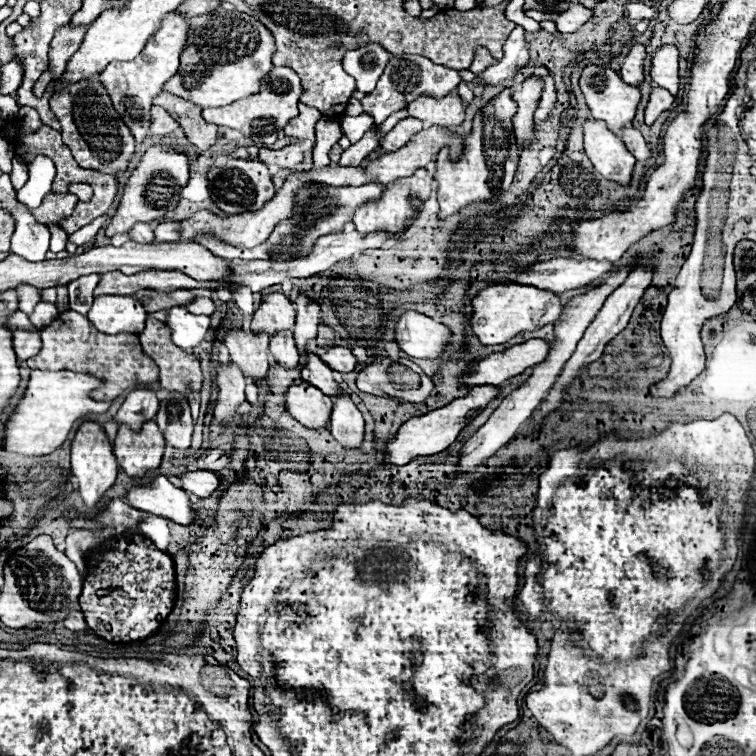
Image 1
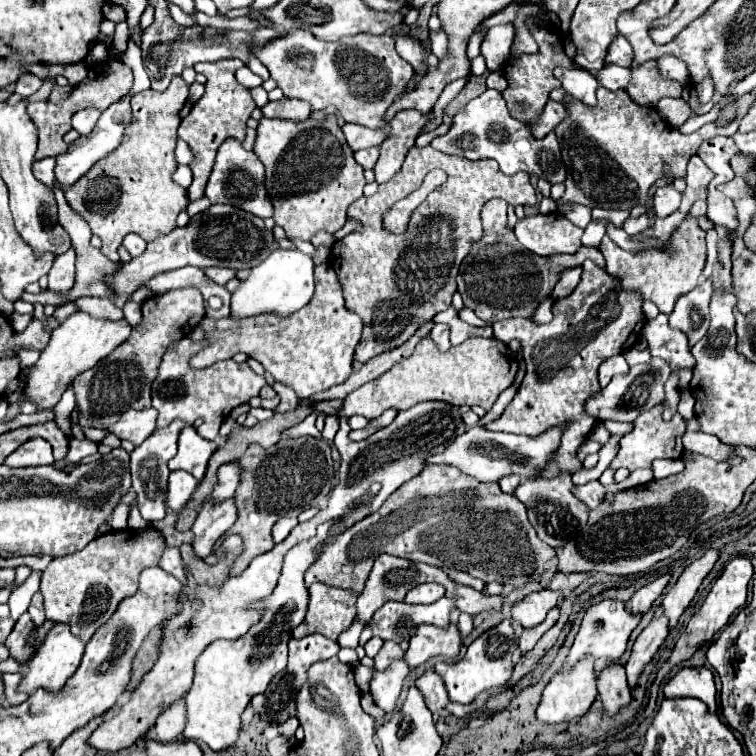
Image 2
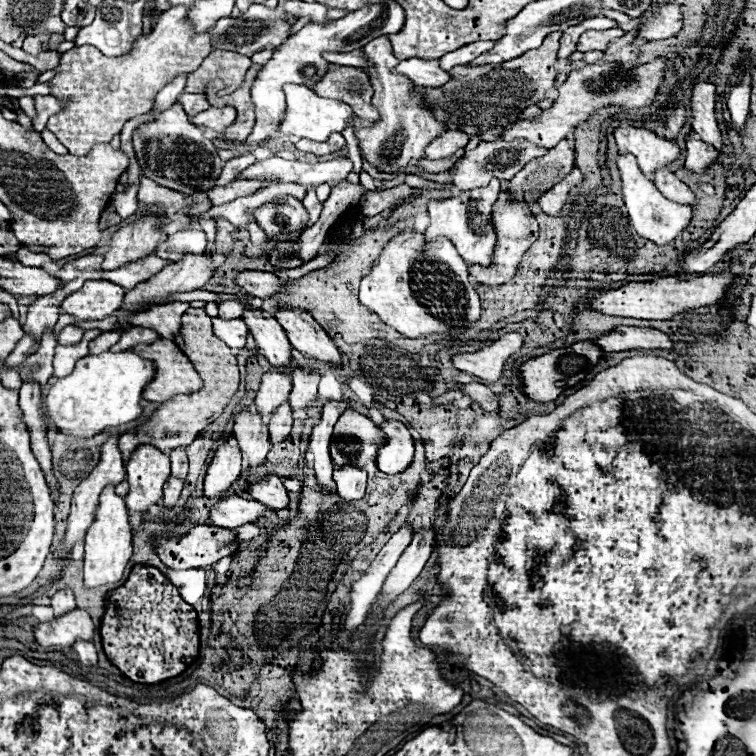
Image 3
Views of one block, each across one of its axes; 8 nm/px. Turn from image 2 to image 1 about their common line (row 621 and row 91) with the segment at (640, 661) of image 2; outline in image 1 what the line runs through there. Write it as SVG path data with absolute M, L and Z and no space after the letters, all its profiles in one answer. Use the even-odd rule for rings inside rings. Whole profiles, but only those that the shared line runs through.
M654 88L652 94L650 94L650 102L648 102L648 106L646 106L646 112L644 112L646 124L648 124L648 126L654 124L654 120L656 120L664 110L668 110L668 108L672 106L672 102L674 102L674 96L672 96L670 92L666 92L664 88Z

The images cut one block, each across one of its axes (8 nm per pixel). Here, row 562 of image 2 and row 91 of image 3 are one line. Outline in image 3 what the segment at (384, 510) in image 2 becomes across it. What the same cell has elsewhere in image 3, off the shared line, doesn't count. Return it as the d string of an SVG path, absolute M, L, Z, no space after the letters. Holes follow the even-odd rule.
M552 32L552 34L548 34L544 38L542 46L536 48L534 52L526 52L526 54L522 54L522 56L518 56L514 60L502 62L502 64L486 64L486 66L474 66L474 68L456 66L456 68L450 70L452 78L454 78L450 84L446 84L444 88L426 88L426 100L428 100L430 108L434 108L436 118L446 122L448 128L462 130L468 136L482 136L482 140L500 138L506 124L518 120L520 112L526 106L538 104L544 98L544 94L554 86L558 40L560 40L560 32ZM330 64L326 76L316 82L312 90L322 98L350 104L352 112L366 122L378 120L378 112L372 108L372 84L362 68L344 68L340 64Z

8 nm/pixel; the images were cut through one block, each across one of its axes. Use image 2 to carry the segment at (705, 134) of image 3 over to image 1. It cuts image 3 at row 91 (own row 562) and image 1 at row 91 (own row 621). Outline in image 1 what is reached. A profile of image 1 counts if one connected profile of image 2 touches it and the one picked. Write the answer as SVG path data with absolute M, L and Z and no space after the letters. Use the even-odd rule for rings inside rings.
M662 46L654 56L652 56L652 70L650 76L652 80L666 88L672 96L678 94L680 86L680 76L678 76L678 62L680 54L676 46Z

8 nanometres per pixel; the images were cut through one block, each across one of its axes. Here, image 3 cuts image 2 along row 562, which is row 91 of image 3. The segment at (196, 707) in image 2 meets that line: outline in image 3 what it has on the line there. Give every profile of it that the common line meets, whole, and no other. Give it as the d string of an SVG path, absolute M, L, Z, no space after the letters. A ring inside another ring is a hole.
M286 84L284 86L284 94L286 94L286 112L284 112L280 128L278 128L284 134L298 136L298 138L310 138L310 140L320 142L320 140L326 140L330 136L330 132L342 132L344 126L354 118L354 114L352 114L348 104L338 102L338 100L320 98L308 86Z

